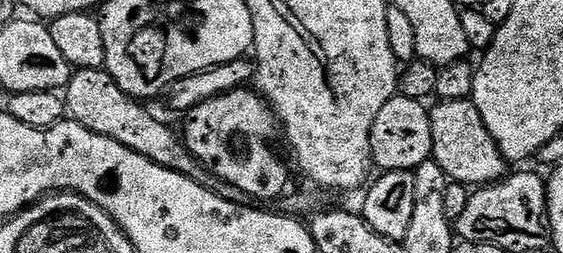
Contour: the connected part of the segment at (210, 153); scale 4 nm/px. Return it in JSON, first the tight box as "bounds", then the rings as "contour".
{"bounds":[182,88,288,200],"contour":[[[243,88],[214,96],[188,111],[186,119],[188,123],[185,124],[184,130],[182,129],[184,144],[196,160],[214,176],[226,180],[226,184],[234,184],[235,187],[242,189],[252,200],[276,198],[287,188],[288,166],[276,155],[276,150],[272,147],[276,142],[278,115],[268,99],[257,93],[255,89]]]}

